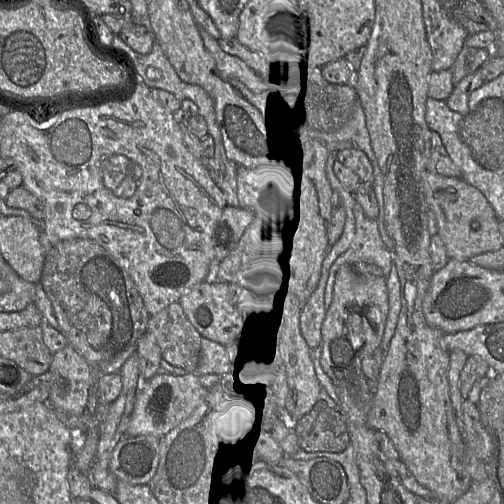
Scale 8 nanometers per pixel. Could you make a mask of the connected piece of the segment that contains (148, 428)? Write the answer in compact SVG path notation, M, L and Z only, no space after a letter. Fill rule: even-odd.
M158 373L149 381L143 382L138 389L126 436L152 435L162 438L188 418L205 401L207 394L208 389L201 385L195 373L184 376Z

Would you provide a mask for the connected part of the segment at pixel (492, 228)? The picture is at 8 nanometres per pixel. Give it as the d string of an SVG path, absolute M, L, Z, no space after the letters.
M428 170L423 172L422 184L428 205L436 216L437 233L445 244L449 259L469 261L475 255L501 247L498 218L480 190L461 178L446 177Z

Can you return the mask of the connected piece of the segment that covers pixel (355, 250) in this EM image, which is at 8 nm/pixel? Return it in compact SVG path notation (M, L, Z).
M355 204L353 212L355 236L350 247L334 261L328 271L324 290L325 309L331 305L335 275L342 265L372 263L379 266L384 272L384 277L387 277L393 264L393 253L387 249L380 236L377 220L368 218L359 204Z

